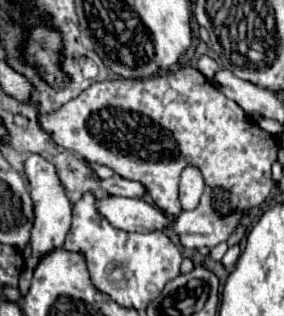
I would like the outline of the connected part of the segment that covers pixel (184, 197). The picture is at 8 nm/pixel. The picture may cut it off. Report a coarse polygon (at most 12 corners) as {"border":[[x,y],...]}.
{"border":[[198,167],[180,175],[182,209],[196,209],[204,193]]}

